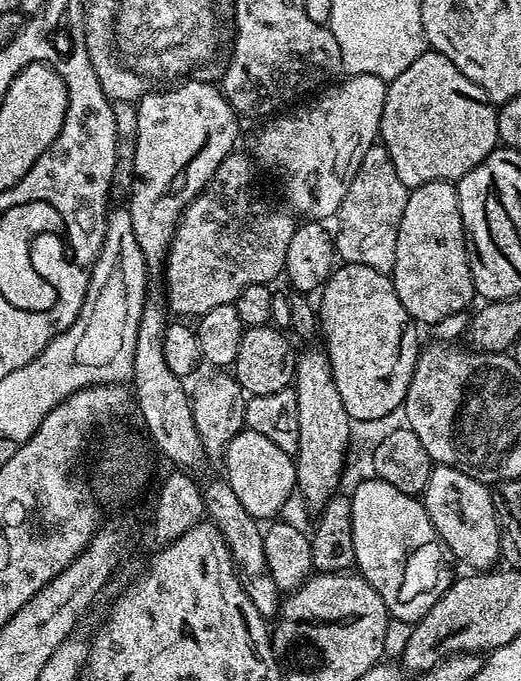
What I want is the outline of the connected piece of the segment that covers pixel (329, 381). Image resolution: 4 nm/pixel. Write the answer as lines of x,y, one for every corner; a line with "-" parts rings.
312,348
309,352
301,351
296,362
296,378
294,381
298,398
298,450
295,454
296,487
301,496
313,510
324,507
324,503
337,495
340,475
344,472
344,459
348,456
348,439
352,436
354,421
346,414
346,406
342,406
342,394
338,394
338,386
334,386
334,374
328,361
327,351

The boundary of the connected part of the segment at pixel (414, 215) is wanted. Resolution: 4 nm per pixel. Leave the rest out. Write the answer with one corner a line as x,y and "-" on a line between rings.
453,181
426,182
409,191
406,210
402,210
402,222
398,226
398,242
390,279
398,294
398,302
406,306
409,316
420,326
431,326
438,322
438,318
463,312
469,307
467,304
474,300
476,287
468,261
468,239
464,237
460,199

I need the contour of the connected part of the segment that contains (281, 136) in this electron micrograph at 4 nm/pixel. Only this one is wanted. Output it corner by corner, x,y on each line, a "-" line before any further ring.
374,74
348,76
341,84
335,84
325,87
307,102
297,103
293,112
285,111
280,114
285,116
269,119
265,123
269,124
256,136
255,163
261,169
269,168
280,179
284,196
288,199
287,207
297,217
312,222
324,222
327,216
335,217
339,213
342,198
346,198
346,190
350,190
350,182
354,182
354,174
358,174
358,166
362,166
362,157
372,144
377,143
382,110
386,106
388,84
382,78
374,78

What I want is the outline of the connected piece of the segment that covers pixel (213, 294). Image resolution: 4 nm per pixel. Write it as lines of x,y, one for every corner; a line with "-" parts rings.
234,150
218,166
212,180
191,202
176,223
176,233
168,248
168,256
163,262
164,272
163,295
169,313
180,318
199,318
206,310
214,310
214,306
235,304
238,294
246,290
246,286
255,284
271,285
272,279
284,271
286,250
290,246
290,238
294,238
297,221
291,211
283,207
275,208
264,197
260,184
256,181
257,165
253,157
241,150

